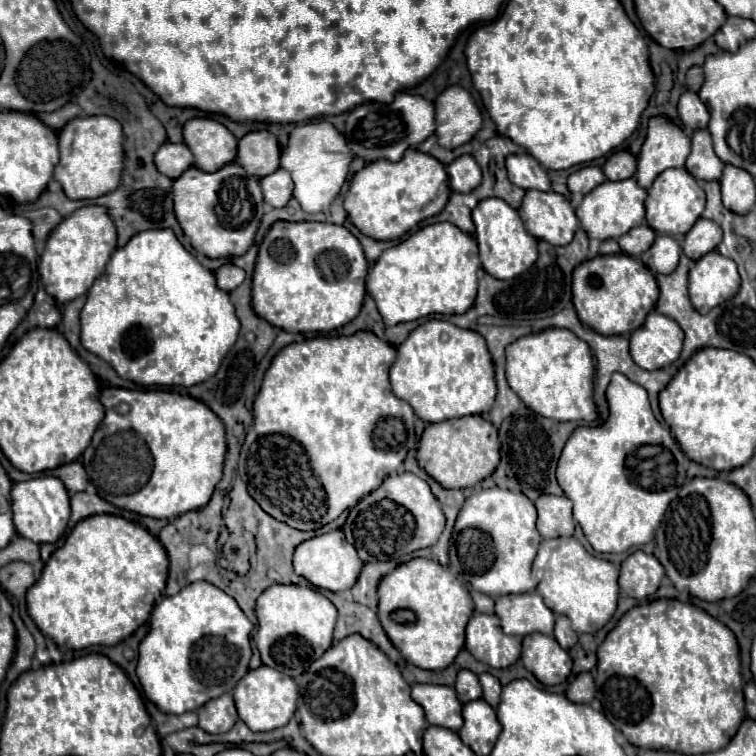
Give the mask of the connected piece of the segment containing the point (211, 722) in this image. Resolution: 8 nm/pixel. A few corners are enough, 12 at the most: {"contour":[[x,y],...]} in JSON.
{"contour":[[227,693],[197,709],[205,733],[227,733],[239,719]]}

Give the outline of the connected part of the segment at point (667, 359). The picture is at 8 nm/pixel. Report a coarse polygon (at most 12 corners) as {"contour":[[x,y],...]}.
{"contour":[[651,311],[631,333],[631,357],[647,371],[677,361],[683,331]]}

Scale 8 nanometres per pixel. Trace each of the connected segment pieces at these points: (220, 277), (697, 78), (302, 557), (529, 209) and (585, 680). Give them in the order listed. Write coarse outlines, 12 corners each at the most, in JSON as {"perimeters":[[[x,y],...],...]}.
{"perimeters":[[[233,263],[215,273],[221,291],[233,291],[245,281],[245,271]],[[703,69],[687,71],[687,89],[699,91],[703,85]],[[343,531],[303,541],[293,569],[327,591],[351,589],[363,561]],[[527,191],[519,215],[529,235],[571,243],[579,225],[553,191]],[[579,673],[567,689],[573,703],[591,703],[596,688],[591,673]]]}

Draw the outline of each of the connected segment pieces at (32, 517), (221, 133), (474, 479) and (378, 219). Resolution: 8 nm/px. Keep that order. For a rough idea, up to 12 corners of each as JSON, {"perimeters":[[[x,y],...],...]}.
{"perimeters":[[[45,475],[11,489],[21,537],[55,543],[71,507],[61,479]],[[213,119],[183,127],[195,167],[211,173],[233,163],[237,139]],[[481,415],[425,427],[417,461],[445,489],[489,477],[497,429]],[[409,149],[357,171],[351,223],[395,241],[443,211],[445,165]]]}

